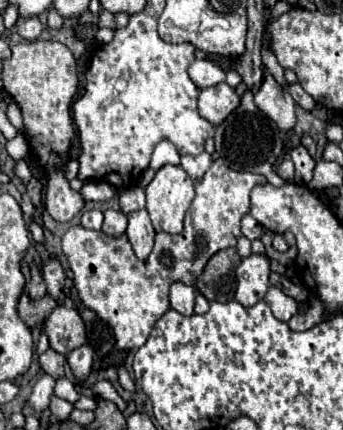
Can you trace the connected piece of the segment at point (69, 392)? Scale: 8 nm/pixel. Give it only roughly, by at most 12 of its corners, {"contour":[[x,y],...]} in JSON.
{"contour":[[68,378],[56,382],[56,396],[76,404],[80,392]]}

